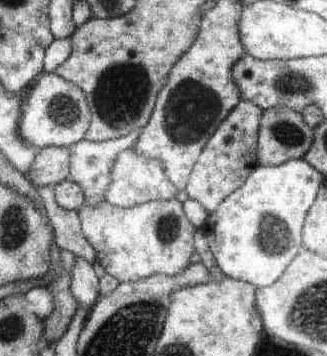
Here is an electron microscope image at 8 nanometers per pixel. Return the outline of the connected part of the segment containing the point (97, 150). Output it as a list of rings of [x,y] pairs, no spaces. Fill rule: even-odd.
[[[141,130],[133,131],[133,133],[116,140],[91,142],[83,139],[68,147],[69,151],[71,151],[71,175],[69,175],[68,180],[81,185],[85,195],[84,205],[91,207],[91,205],[97,205],[99,201],[106,201],[105,193],[107,193],[107,185],[111,183],[111,167],[115,163],[115,157],[119,157],[121,151],[132,148],[135,145]]]

